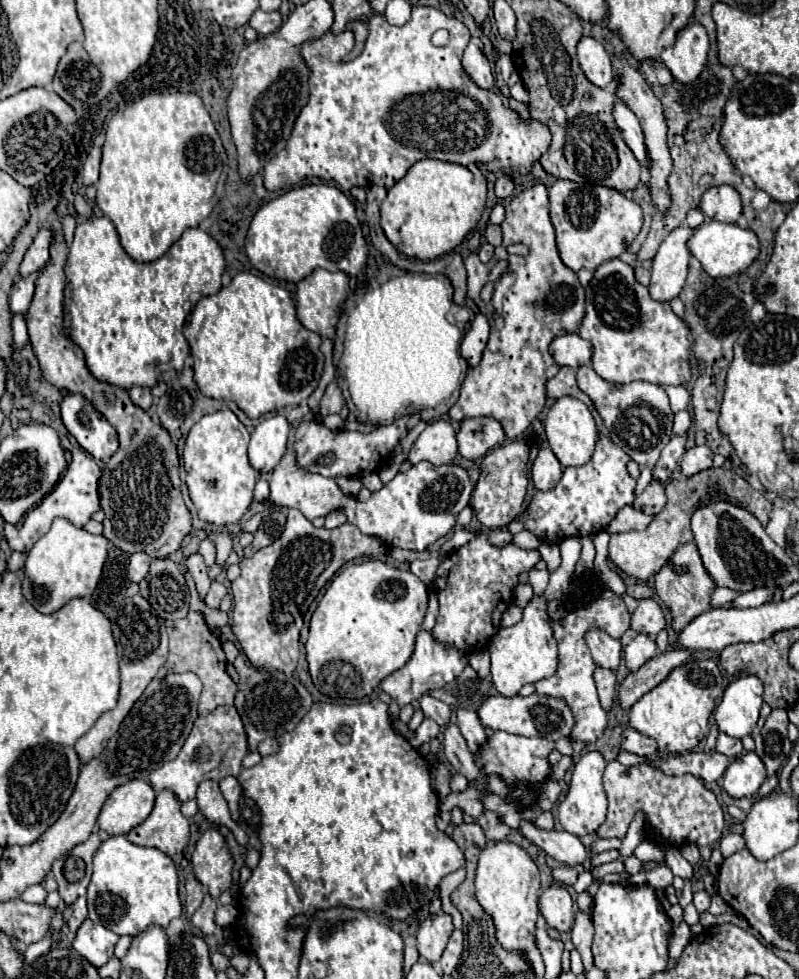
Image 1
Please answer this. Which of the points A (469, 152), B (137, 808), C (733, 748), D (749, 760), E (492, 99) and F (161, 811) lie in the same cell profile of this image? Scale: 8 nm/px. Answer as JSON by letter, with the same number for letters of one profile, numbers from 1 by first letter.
{"A":1,"B":2,"C":3,"D":4,"E":1,"F":5}

